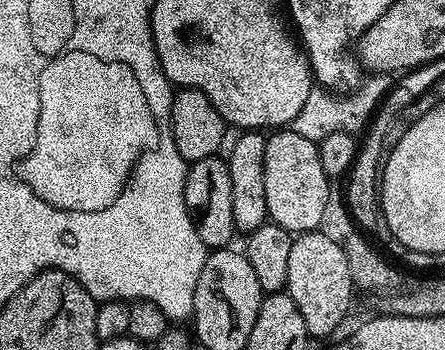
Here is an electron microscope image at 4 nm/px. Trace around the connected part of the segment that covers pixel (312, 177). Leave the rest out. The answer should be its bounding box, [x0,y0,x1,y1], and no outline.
[264,127,331,235]

